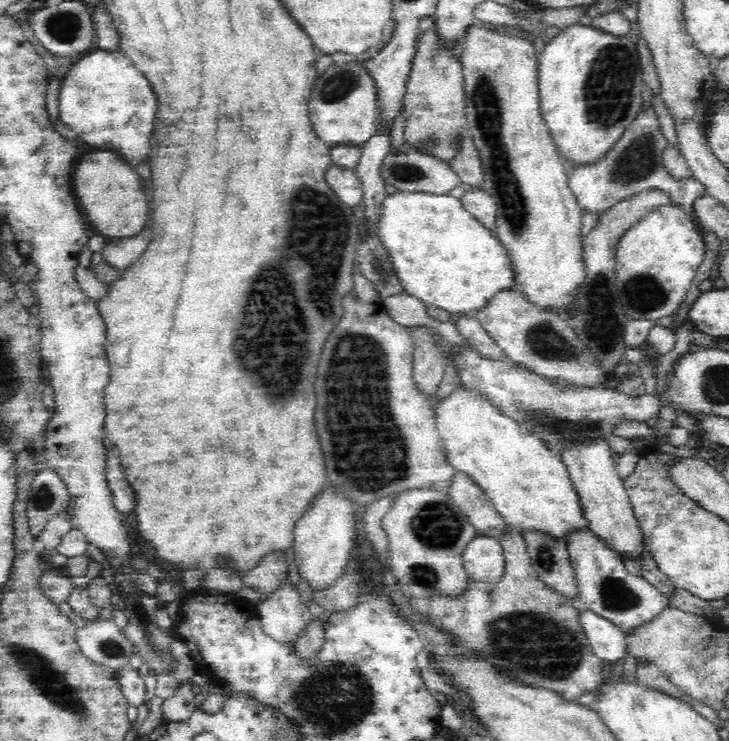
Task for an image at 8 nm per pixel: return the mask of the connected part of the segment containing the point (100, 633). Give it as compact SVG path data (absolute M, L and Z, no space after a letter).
M98 618L85 622L84 626L77 626L74 637L81 654L94 665L120 668L128 665L134 654L131 642L114 621Z

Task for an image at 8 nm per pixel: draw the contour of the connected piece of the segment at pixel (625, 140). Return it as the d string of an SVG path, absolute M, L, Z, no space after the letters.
M642 108L638 116L626 127L622 138L610 149L608 156L593 167L570 169L569 185L585 211L602 214L616 200L638 192L640 188L661 188L670 194L672 204L680 205L686 212L693 212L693 202L704 195L704 187L694 177L675 181L667 174L663 155L670 144L660 130L656 108Z

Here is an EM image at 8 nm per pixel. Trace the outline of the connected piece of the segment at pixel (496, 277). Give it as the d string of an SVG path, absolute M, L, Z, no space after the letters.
M397 191L393 195L386 197L384 210L382 211L381 220L381 237L385 241L385 245L389 248L391 259L393 260L396 272L398 273L401 283L404 285L405 292L410 296L415 296L428 308L434 306L440 308L450 315L463 314L463 316L475 316L478 312L482 312L489 306L491 300L502 291L514 291L517 286L517 269L513 263L513 256L509 248L494 234L492 229L476 220L473 214L470 214L460 203L460 199L451 197L450 195L433 195L425 192L400 192Z

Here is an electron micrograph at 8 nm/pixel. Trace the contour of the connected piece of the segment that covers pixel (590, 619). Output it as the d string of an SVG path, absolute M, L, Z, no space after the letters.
M581 609L581 625L590 642L592 653L604 662L607 670L624 658L627 635L618 630L614 623L592 611Z

